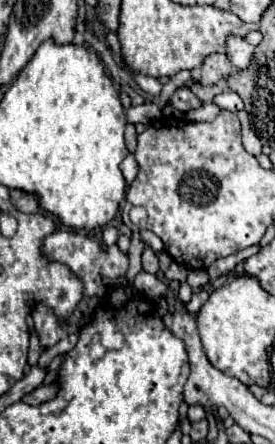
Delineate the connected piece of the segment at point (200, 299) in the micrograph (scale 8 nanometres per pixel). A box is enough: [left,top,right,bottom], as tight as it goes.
[185,289,209,313]

